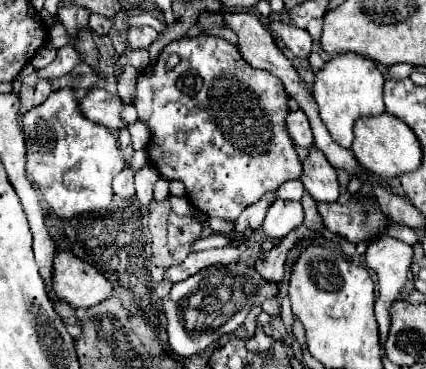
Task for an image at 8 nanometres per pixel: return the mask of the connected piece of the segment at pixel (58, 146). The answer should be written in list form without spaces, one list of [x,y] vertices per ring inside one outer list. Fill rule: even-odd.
[[[71,88],[53,92],[43,104],[23,114],[21,128],[27,140],[27,178],[43,192],[47,204],[59,218],[103,210],[113,200],[111,180],[121,172],[125,160],[111,130],[91,122],[79,108]]]

